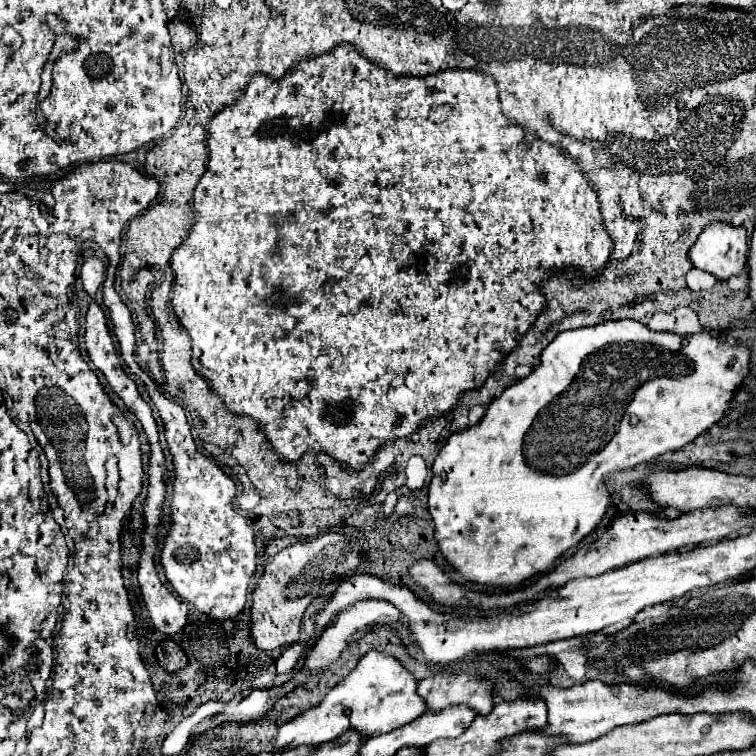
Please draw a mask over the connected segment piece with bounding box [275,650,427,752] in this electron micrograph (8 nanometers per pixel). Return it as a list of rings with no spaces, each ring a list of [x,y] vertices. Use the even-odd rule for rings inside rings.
[[[371,650],[357,662],[353,672],[323,698],[319,706],[299,714],[279,728],[275,750],[281,752],[283,748],[297,748],[301,744],[319,746],[335,740],[347,728],[355,728],[367,738],[409,724],[411,720],[427,712],[427,704],[417,694],[417,684],[419,680],[415,680],[415,676],[405,666],[401,666],[399,660]]]

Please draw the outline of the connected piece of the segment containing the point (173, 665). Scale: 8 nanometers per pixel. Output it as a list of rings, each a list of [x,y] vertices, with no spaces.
[[[173,640],[161,642],[155,650],[155,656],[157,656],[159,666],[165,668],[167,672],[175,672],[187,664],[187,656],[183,654],[183,650]]]

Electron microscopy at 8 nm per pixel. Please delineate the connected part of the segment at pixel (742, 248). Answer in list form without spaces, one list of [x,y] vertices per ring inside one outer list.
[[[727,222],[707,224],[689,248],[689,260],[695,268],[713,274],[717,280],[741,274],[747,264],[745,228],[735,228]]]

